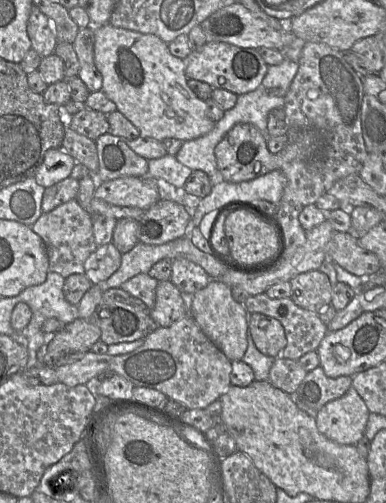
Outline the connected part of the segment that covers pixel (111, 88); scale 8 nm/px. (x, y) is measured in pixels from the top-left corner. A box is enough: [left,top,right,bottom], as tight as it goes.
[94,23,215,141]

